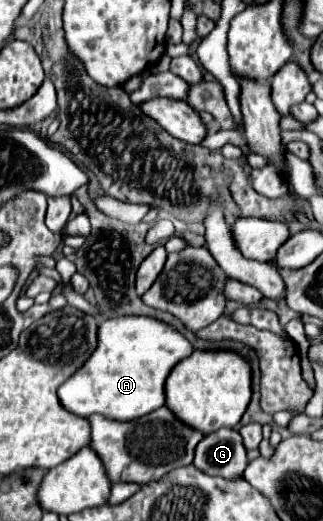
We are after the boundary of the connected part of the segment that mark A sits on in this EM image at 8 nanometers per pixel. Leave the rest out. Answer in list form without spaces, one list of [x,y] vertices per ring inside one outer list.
[[[122,316],[98,326],[98,346],[74,376],[60,388],[60,404],[82,418],[102,414],[108,420],[130,422],[164,406],[164,382],[170,370],[192,354],[190,342],[172,326],[144,316]]]

